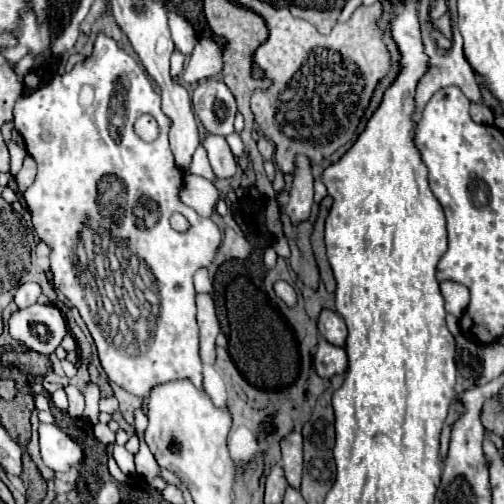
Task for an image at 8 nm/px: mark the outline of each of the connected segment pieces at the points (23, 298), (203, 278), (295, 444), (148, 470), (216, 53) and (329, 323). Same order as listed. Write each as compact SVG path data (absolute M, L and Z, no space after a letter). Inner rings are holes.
M26 282L26 284L18 286L14 302L18 304L18 308L26 308L26 306L34 304L40 294L42 294L42 290L40 290L40 286L36 282Z
M200 268L196 274L194 274L194 288L196 288L196 292L212 292L212 284L210 284L210 280L208 280L208 272L206 272L206 268Z
M292 430L280 440L282 448L282 468L286 472L286 480L290 486L300 488L302 478L302 434L300 430Z
M140 440L139 451L134 458L136 473L144 479L150 475L160 475L157 461L144 440Z
M202 38L196 44L180 76L184 82L194 84L194 82L200 82L202 78L212 78L220 74L222 64L224 64L224 58L222 58L222 50L218 48L218 44L212 38Z
M324 308L318 316L318 330L330 344L344 346L344 342L346 342L346 324L336 312Z

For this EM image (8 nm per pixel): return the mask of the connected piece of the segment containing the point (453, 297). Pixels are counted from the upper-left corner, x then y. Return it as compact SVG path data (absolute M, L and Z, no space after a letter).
M444 280L444 282L440 282L440 290L442 290L444 302L446 302L446 312L460 316L464 312L464 308L468 306L468 300L470 300L468 288L464 284Z

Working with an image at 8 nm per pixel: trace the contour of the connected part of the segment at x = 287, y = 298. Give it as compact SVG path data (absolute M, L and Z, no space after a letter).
M278 280L278 282L274 282L274 294L286 304L286 306L296 306L296 292L294 292L294 288L288 284L288 282L284 282L284 280Z

